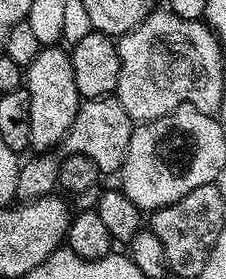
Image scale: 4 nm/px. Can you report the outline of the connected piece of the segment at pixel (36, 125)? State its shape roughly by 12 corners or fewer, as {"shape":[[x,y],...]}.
{"shape":[[42,46],[24,72],[29,146],[56,148],[83,102],[70,52]]}

